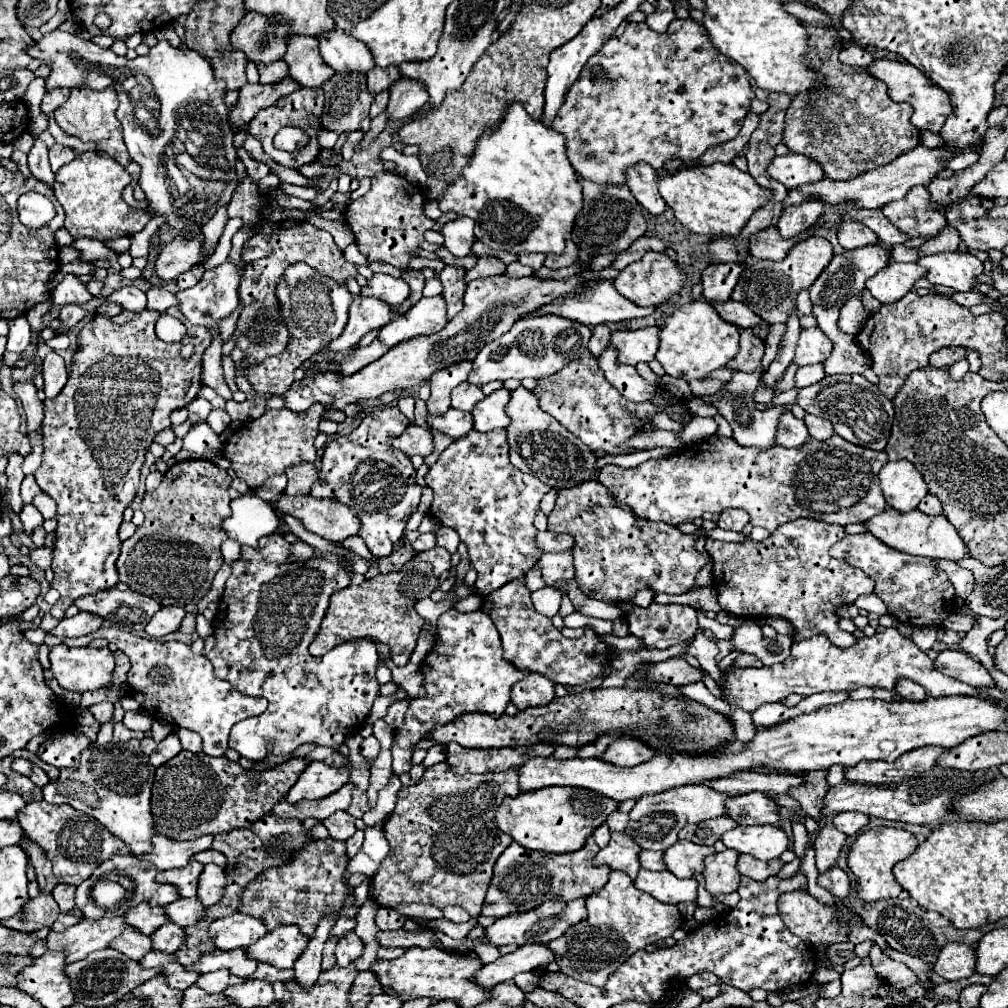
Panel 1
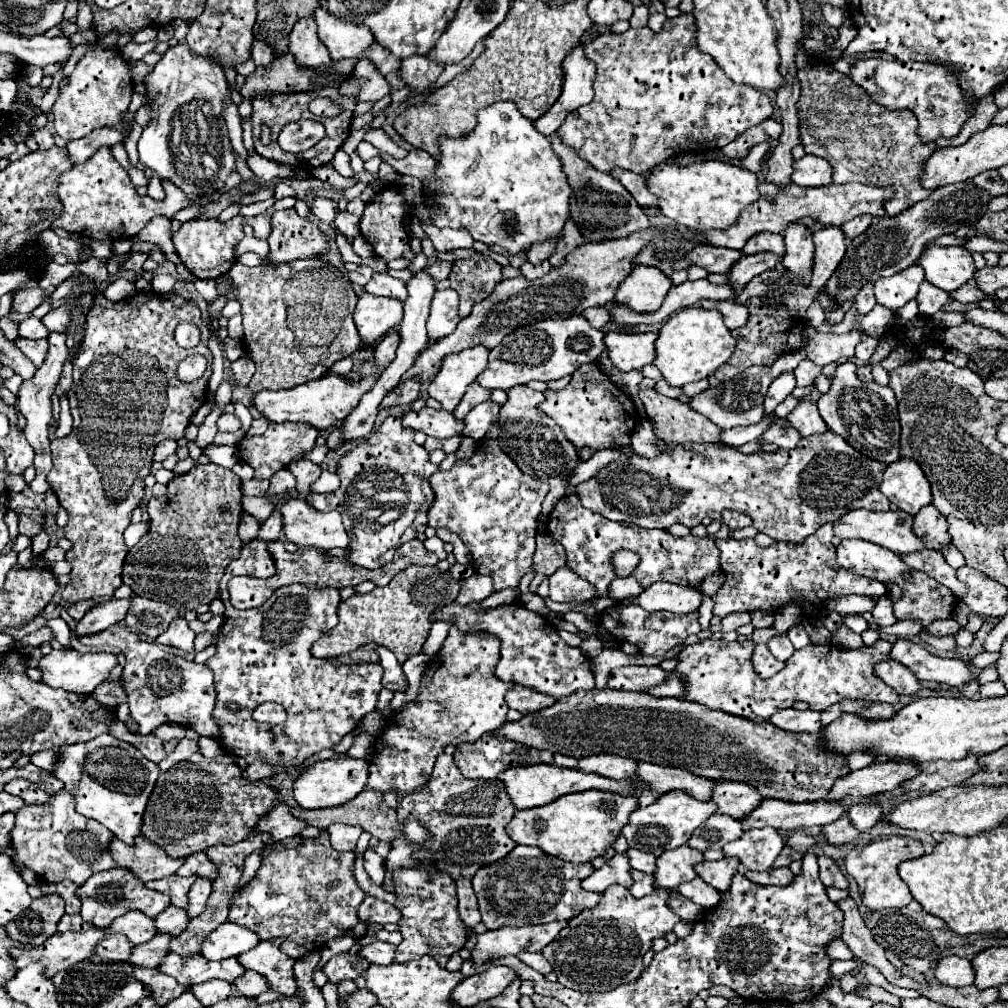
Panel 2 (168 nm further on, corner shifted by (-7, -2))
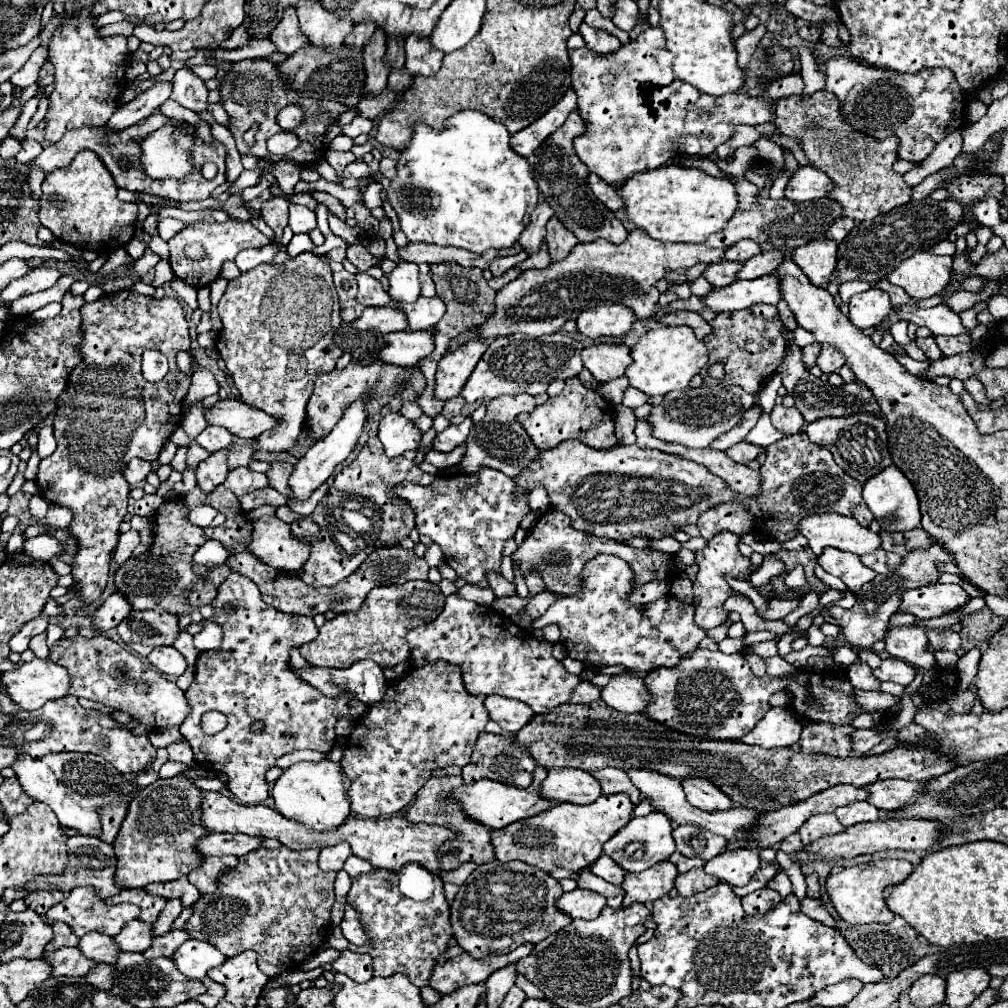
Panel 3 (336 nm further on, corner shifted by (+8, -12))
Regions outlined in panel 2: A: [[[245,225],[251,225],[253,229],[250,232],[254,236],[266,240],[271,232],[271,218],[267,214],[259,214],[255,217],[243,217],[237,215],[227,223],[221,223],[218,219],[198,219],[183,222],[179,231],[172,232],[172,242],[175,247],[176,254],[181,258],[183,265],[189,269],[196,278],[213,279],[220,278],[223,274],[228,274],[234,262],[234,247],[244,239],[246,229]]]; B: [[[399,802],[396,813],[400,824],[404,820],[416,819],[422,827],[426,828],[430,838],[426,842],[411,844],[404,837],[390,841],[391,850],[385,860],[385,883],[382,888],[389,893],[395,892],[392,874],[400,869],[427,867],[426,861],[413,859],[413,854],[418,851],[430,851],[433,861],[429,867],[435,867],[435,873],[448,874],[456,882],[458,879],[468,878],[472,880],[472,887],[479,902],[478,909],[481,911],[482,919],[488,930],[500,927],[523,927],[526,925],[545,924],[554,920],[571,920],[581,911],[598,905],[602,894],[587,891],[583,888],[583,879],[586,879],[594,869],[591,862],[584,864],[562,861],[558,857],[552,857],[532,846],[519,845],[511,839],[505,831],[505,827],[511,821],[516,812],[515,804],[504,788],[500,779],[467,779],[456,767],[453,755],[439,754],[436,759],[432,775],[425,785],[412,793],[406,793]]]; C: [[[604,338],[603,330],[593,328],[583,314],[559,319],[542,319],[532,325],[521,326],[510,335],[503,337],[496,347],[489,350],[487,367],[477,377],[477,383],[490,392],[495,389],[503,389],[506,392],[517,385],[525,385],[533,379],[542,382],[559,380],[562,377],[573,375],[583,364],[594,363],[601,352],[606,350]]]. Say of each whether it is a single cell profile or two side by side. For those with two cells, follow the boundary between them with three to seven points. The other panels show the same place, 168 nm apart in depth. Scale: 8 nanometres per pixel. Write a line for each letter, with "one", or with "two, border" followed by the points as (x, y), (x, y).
A: one
B: two, border (517, 844), (501, 858), (487, 866), (482, 866), (472, 877), (472, 880)
C: one

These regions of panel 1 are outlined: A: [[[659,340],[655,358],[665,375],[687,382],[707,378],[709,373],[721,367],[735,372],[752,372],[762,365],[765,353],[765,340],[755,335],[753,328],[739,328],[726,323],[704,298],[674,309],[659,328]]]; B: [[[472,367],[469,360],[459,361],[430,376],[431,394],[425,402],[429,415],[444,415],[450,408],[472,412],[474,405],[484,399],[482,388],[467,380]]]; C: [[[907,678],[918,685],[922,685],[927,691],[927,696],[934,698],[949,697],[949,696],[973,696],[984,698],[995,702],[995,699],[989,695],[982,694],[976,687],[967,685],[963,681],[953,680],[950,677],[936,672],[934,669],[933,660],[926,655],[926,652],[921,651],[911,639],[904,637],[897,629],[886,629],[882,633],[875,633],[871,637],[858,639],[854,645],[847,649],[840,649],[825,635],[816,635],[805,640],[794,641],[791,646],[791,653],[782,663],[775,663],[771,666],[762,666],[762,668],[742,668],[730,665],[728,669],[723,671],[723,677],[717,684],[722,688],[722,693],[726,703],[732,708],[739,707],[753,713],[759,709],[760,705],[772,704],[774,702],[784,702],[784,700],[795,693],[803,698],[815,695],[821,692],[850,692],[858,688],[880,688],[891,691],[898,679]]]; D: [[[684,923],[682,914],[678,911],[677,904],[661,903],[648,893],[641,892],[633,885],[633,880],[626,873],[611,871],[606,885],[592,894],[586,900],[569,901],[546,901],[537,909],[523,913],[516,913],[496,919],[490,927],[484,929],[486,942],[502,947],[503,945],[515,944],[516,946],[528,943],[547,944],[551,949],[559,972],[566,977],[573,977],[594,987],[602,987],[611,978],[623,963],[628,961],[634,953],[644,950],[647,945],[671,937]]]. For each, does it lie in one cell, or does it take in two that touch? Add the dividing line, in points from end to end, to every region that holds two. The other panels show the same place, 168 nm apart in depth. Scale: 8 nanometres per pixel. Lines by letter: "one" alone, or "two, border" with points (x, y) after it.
A: two, border (739, 328), (738, 347), (725, 366)
B: two, border (466, 380), (460, 382), (450, 392), (451, 407)
C: one
D: two, border (585, 900), (586, 916), (572, 924), (560, 936), (546, 943)

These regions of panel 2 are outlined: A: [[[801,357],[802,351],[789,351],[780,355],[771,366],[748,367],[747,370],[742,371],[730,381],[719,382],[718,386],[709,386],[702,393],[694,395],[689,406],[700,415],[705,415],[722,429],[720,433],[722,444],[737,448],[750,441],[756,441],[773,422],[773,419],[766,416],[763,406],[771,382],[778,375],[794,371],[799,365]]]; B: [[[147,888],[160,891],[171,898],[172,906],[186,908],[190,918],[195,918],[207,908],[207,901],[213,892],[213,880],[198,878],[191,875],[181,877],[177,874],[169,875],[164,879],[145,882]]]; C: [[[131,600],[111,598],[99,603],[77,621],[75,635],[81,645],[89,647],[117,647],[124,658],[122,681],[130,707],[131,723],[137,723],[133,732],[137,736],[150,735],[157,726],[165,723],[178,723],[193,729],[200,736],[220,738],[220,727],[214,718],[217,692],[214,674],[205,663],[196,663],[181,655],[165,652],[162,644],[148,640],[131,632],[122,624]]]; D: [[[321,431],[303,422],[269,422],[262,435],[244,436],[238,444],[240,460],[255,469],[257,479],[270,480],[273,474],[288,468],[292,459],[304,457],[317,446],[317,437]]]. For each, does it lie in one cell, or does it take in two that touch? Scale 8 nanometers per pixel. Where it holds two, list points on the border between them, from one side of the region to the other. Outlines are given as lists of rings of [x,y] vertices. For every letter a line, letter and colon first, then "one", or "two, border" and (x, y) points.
A: two, border (765, 415), (757, 423), (738, 425), (722, 430)
B: two, border (198, 878), (188, 890), (186, 908)
C: two, border (121, 623), (112, 624), (103, 630), (81, 636), (78, 639)
D: one

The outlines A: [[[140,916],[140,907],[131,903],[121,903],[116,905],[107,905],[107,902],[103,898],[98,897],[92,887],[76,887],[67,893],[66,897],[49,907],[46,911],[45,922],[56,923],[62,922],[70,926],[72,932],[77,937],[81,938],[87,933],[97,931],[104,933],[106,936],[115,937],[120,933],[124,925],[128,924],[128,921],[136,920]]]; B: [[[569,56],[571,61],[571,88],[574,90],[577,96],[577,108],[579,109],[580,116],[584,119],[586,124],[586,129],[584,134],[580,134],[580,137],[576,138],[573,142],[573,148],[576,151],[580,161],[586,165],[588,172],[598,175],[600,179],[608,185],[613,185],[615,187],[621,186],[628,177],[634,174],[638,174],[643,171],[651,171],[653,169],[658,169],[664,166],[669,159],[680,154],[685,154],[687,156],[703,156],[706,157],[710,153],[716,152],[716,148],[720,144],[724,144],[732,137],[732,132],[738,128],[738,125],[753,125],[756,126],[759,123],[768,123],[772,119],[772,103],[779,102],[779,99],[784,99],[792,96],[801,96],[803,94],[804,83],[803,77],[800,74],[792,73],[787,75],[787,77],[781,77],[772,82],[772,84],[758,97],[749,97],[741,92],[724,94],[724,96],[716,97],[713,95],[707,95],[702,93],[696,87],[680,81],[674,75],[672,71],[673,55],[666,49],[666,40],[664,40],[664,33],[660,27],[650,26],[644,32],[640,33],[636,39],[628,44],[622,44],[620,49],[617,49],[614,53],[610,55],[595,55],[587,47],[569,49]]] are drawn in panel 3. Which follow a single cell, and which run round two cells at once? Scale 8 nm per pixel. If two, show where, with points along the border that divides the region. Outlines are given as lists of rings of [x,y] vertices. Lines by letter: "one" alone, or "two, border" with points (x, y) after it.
A: one
B: one

